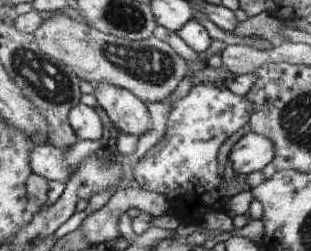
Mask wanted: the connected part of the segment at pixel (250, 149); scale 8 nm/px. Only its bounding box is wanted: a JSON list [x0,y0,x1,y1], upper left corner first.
[229,132,276,175]

